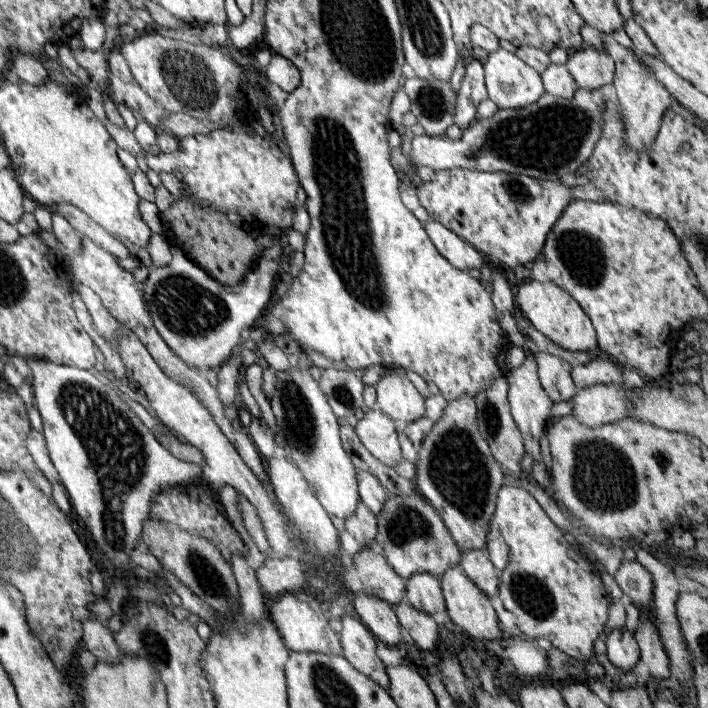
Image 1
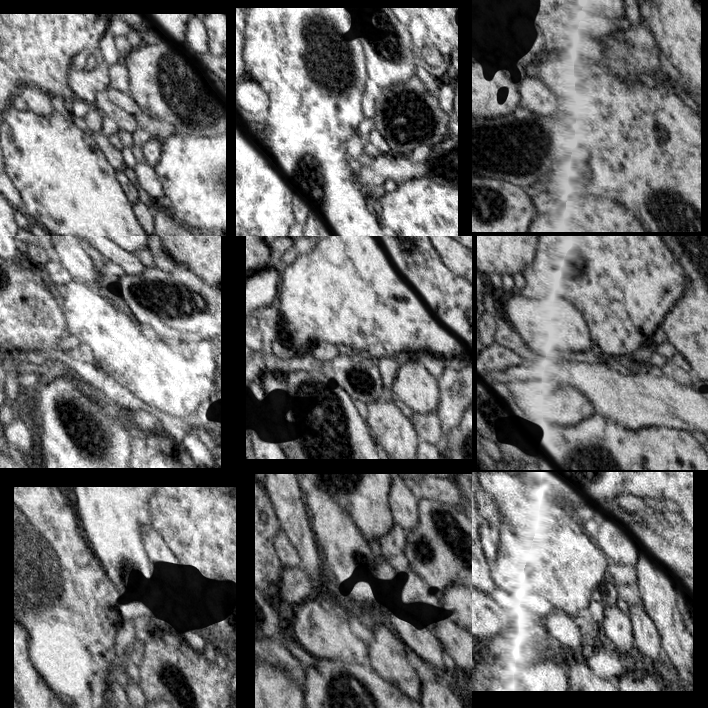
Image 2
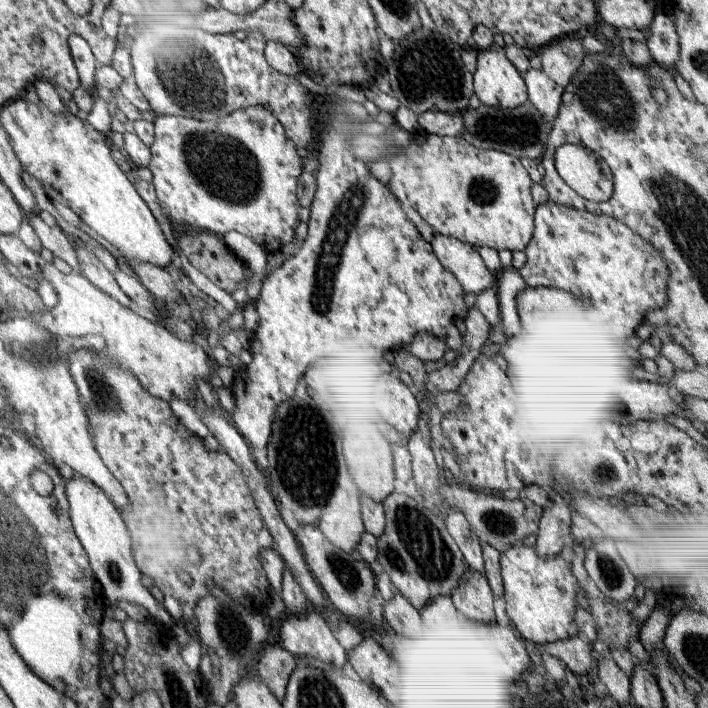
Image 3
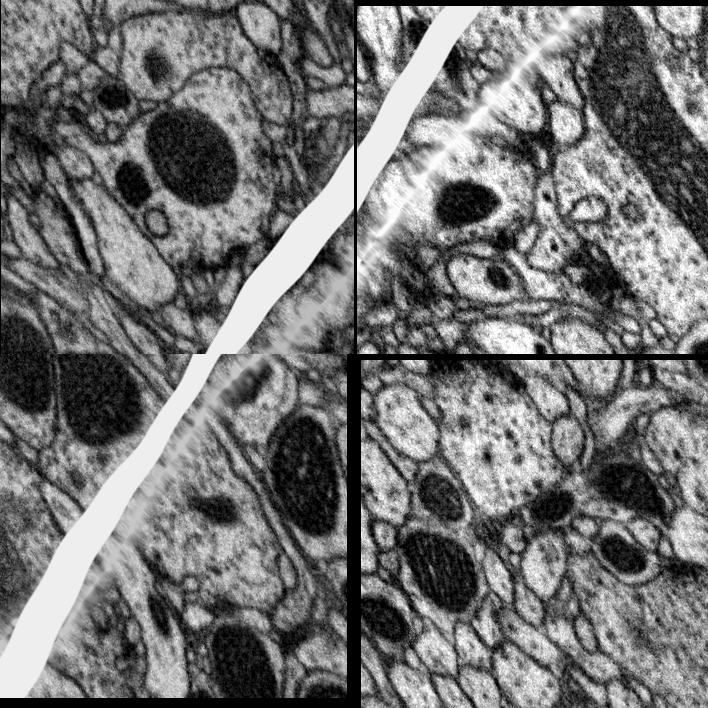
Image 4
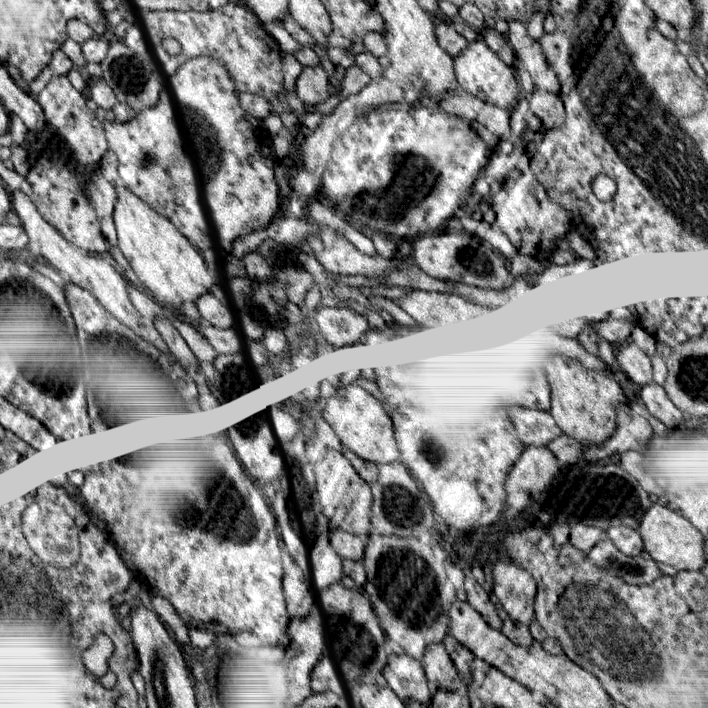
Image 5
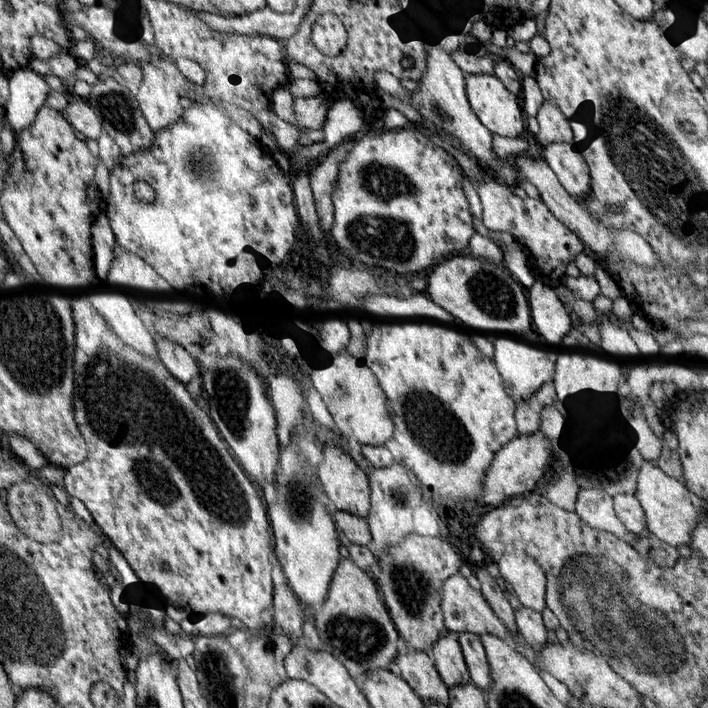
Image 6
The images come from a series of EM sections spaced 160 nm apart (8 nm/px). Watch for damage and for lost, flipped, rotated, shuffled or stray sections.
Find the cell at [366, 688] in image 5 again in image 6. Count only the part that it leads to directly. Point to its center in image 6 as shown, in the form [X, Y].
[399, 707]

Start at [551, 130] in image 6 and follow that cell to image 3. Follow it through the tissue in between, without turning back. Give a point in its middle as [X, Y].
[560, 61]

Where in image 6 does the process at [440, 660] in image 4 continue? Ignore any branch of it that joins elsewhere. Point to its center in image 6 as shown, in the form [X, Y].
[418, 673]

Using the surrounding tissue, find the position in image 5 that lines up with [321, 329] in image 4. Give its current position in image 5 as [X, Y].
[286, 323]

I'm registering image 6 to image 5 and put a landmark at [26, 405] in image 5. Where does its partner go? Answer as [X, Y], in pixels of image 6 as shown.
[18, 415]

